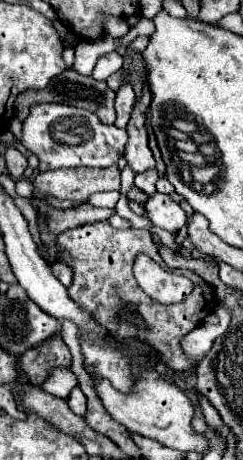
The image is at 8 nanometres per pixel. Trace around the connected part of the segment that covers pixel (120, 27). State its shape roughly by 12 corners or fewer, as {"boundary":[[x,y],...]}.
{"boundary":[[106,17],[106,35],[120,39],[130,31],[126,19]]}

